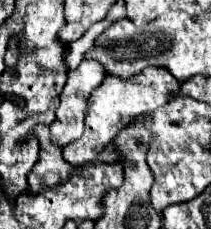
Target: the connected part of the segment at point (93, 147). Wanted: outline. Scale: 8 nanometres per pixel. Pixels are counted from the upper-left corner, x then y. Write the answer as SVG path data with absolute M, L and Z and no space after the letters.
M153 66L141 70L139 74L125 78L125 80L117 80L115 76L105 76L105 80L89 96L83 136L77 142L67 144L63 148L63 158L73 166L83 166L83 164L91 162L97 154L101 154L105 150L107 144L111 144L113 136L117 136L117 132L121 128L125 128L125 124L129 124L129 120L133 120L133 116L153 112L155 108L167 104L169 98L175 92L179 92L179 88L181 88L181 82L177 82L175 76L165 72L165 68L153 68Z

